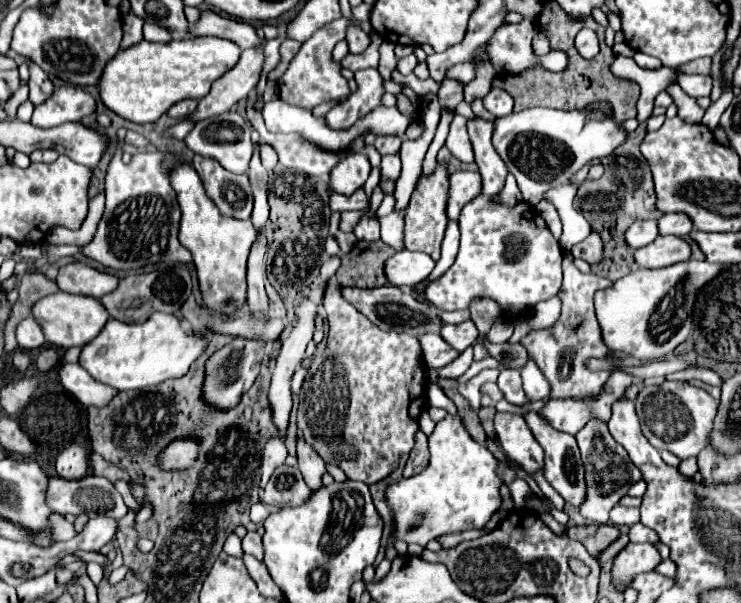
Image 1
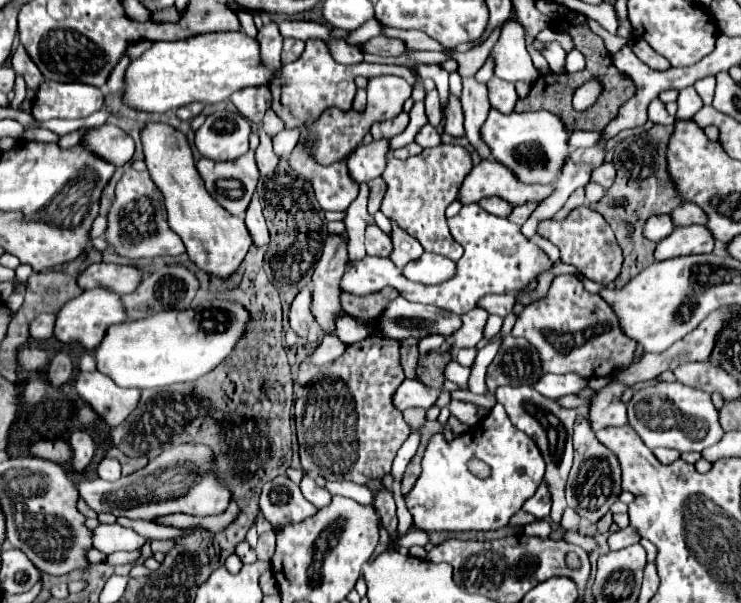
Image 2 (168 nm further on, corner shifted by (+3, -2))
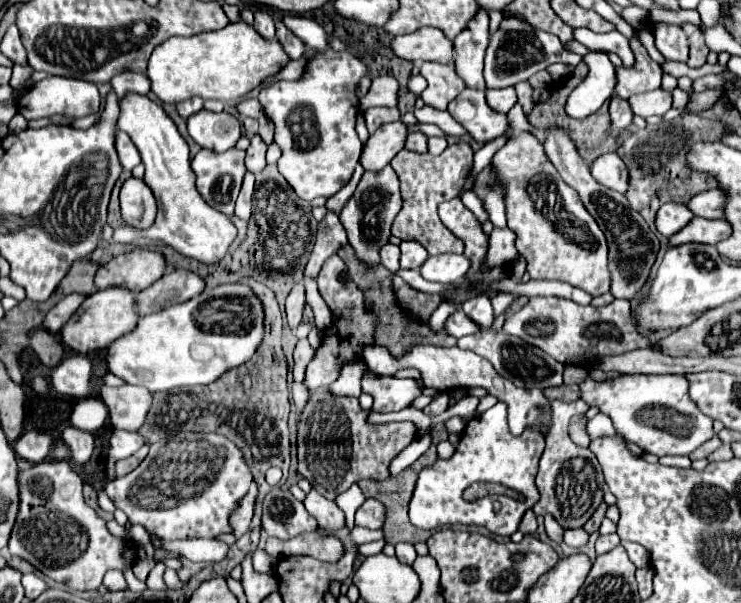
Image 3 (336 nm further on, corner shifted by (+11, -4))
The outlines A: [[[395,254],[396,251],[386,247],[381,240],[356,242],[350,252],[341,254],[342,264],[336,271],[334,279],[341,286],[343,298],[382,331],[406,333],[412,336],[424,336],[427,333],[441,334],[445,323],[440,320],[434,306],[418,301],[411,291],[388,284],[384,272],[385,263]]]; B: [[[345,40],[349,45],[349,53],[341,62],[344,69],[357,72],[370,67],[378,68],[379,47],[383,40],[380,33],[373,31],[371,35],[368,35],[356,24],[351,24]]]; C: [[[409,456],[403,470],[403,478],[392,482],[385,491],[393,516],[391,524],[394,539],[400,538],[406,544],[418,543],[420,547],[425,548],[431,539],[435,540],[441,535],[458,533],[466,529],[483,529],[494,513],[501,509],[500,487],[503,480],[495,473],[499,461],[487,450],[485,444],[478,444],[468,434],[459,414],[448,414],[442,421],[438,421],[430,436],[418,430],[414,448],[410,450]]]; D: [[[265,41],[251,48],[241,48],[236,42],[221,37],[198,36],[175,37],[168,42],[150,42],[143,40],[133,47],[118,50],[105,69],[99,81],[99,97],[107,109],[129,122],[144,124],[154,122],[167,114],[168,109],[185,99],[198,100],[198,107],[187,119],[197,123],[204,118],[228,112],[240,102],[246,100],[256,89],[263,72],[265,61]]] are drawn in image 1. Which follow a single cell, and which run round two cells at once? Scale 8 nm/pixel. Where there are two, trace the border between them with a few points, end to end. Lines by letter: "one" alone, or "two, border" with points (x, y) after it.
A: two, border (387, 284), (369, 288), (357, 286), (344, 286), (341, 288)
B: two, border (370, 35), (371, 42), (365, 49), (358, 53), (349, 53)
C: two, border (427, 436), (427, 464), (418, 473), (403, 478)
D: two, border (244, 49), (235, 64), (211, 86), (205, 96), (198, 100)

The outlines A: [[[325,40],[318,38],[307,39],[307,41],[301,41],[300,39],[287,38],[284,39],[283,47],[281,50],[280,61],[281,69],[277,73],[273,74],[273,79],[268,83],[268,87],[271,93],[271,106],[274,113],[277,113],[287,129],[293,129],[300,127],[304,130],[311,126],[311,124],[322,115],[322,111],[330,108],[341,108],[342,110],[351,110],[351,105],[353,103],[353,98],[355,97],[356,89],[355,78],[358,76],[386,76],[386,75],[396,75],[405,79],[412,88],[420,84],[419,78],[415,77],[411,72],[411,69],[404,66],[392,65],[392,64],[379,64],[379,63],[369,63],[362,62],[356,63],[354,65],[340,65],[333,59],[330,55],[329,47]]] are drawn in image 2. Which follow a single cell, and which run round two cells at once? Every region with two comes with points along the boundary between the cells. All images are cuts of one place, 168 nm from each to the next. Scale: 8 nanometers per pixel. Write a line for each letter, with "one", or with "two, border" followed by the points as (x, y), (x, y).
A: two, border (304, 42), (304, 49), (300, 55), (295, 60), (282, 65)

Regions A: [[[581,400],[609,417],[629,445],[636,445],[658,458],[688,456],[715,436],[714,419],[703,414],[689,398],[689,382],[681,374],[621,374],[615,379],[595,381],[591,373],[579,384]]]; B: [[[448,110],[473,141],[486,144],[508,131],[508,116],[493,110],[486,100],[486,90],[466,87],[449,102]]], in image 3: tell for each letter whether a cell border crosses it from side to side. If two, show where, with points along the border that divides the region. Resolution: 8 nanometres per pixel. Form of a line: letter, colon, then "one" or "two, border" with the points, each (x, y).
A: one
B: one

